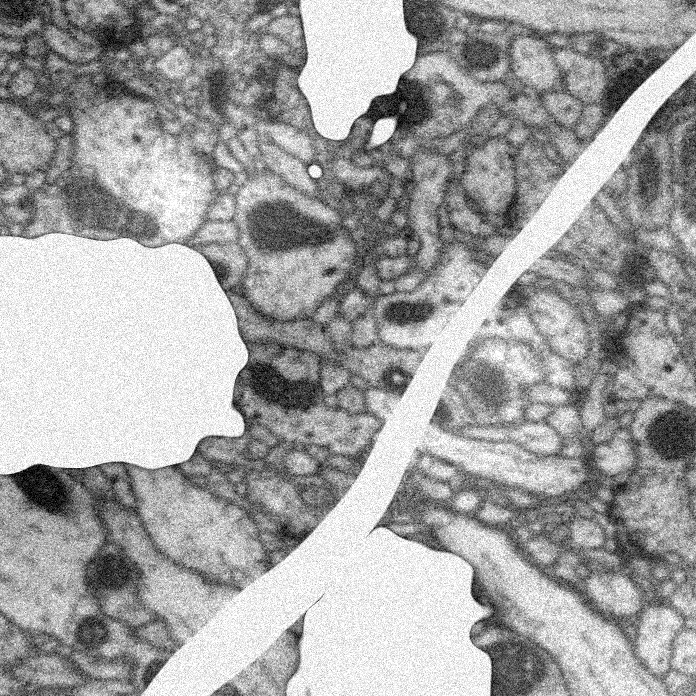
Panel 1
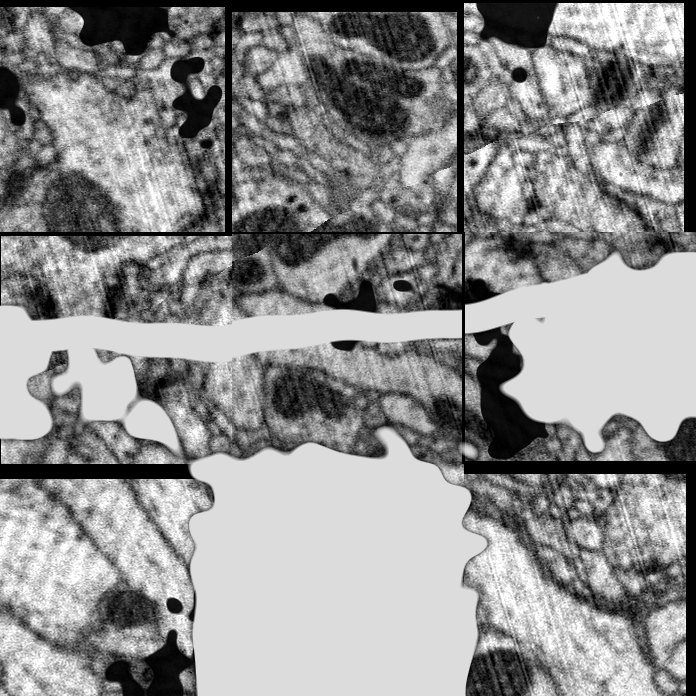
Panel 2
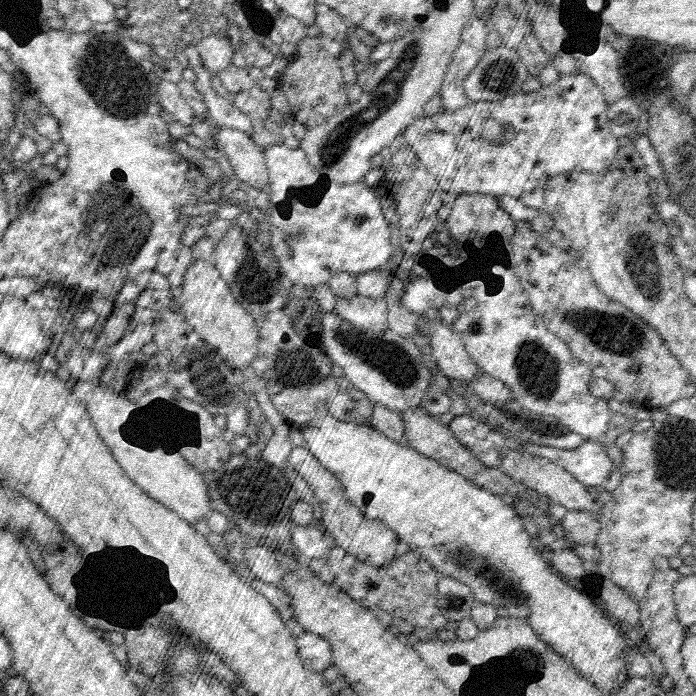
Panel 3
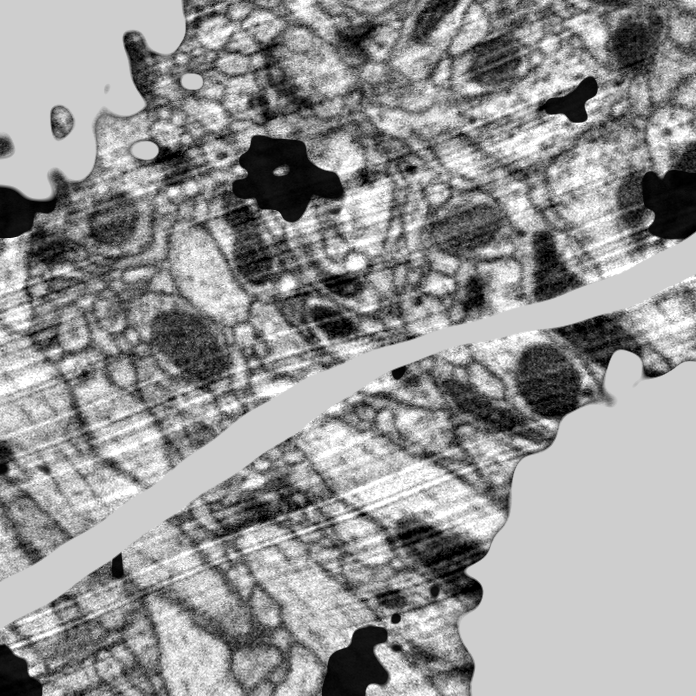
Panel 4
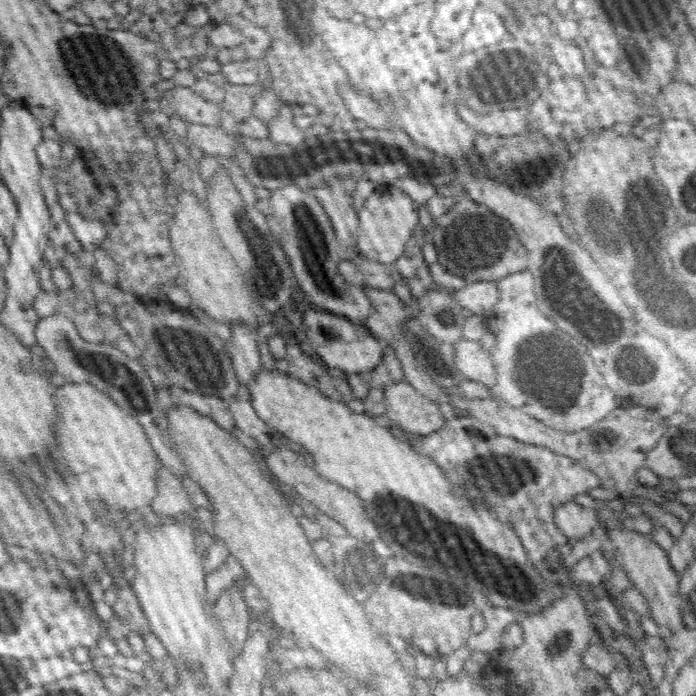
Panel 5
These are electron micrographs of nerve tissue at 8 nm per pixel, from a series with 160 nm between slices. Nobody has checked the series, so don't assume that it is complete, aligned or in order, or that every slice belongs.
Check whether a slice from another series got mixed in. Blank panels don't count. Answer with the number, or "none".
none

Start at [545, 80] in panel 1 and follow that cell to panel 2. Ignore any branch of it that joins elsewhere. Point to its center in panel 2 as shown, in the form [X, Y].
[519, 60]

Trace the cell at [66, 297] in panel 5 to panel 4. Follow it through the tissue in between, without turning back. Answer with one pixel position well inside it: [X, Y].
[73, 334]

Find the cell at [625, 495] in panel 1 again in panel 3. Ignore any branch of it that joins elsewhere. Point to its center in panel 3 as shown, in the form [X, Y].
[663, 472]

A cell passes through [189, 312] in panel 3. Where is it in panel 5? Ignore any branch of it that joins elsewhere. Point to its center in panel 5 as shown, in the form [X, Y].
[214, 281]

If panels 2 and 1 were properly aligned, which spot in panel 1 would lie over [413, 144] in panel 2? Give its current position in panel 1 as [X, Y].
[422, 130]

